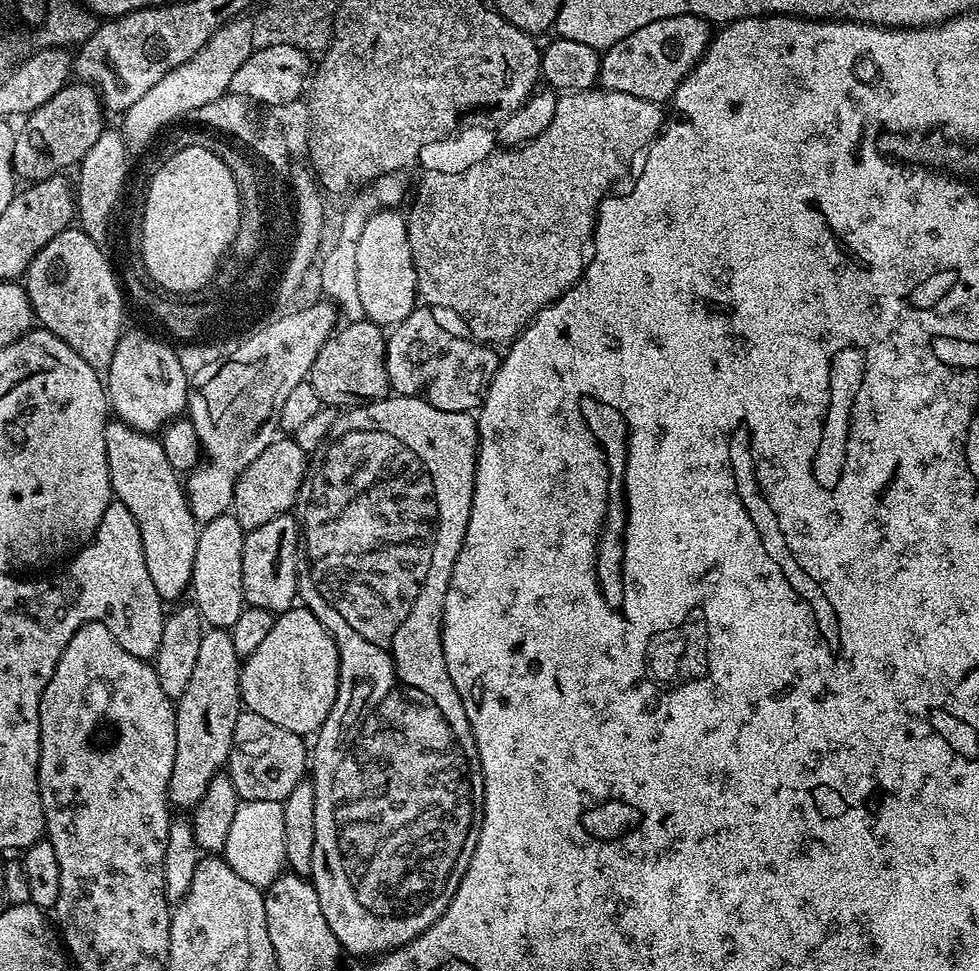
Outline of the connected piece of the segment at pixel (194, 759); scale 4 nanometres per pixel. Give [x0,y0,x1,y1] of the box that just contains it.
[168,628,242,809]

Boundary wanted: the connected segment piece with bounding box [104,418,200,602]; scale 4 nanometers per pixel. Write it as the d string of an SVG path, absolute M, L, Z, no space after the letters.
M119 418L109 419L104 437L112 494L118 503L130 510L130 514L134 514L134 522L138 522L150 582L154 582L154 590L158 590L161 600L179 601L179 596L183 592L185 595L192 587L194 550L200 537L198 521L188 505L181 473L170 466L166 450L162 450L155 435L134 430Z

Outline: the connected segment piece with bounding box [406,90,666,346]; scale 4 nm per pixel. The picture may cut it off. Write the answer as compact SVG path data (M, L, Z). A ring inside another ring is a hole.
M568 90L557 99L554 110L554 122L538 134L529 144L509 146L504 156L491 156L474 162L472 172L462 172L461 176L423 176L419 177L420 185L416 188L416 201L412 209L406 212L410 250L413 254L413 266L417 272L418 296L425 305L433 309L449 308L464 319L475 339L489 345L507 345L524 331L529 322L534 319L546 305L555 300L568 288L573 288L584 273L586 253L594 240L596 230L596 210L601 200L609 195L612 183L628 168L628 159L635 152L643 153L648 145L660 134L666 123L666 112L661 105L650 102L646 98L634 98L634 94L621 92L606 92L603 90Z

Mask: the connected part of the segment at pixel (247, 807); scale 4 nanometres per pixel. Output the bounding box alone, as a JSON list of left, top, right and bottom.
[222,800,286,890]

